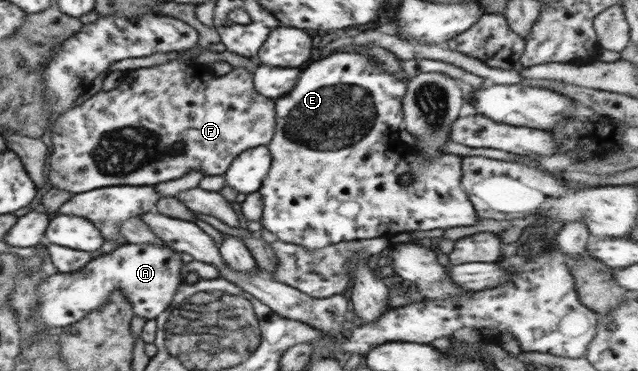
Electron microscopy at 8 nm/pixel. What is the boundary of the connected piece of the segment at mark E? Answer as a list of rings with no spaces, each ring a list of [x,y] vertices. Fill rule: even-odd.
[[[357,51],[331,54],[325,59],[319,58],[312,64],[304,66],[293,89],[288,94],[275,100],[276,128],[274,136],[266,145],[270,151],[272,162],[268,174],[258,189],[264,205],[260,222],[267,231],[277,235],[278,239],[285,243],[302,245],[309,252],[313,252],[343,241],[349,243],[353,240],[392,236],[401,232],[465,227],[475,224],[480,219],[476,214],[474,205],[469,201],[468,195],[461,187],[462,157],[449,153],[441,153],[436,157],[422,157],[422,155],[416,155],[413,145],[403,142],[398,137],[404,118],[403,98],[406,94],[409,80],[410,77],[407,75],[398,76],[388,72],[385,68],[382,69],[379,64],[371,61],[371,57],[365,57],[365,55],[357,53]],[[403,174],[412,175],[412,181],[410,181],[409,185],[400,184],[400,177]]]

